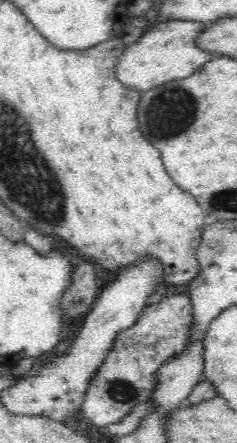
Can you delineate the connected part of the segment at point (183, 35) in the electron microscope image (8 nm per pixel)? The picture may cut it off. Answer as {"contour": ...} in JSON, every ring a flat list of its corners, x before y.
{"contour":[[157,21,139,41,124,50,116,68,118,79,124,85,145,93,169,81,190,77,215,56,197,45,198,37,202,37,203,31,210,26,211,24,206,21]]}

